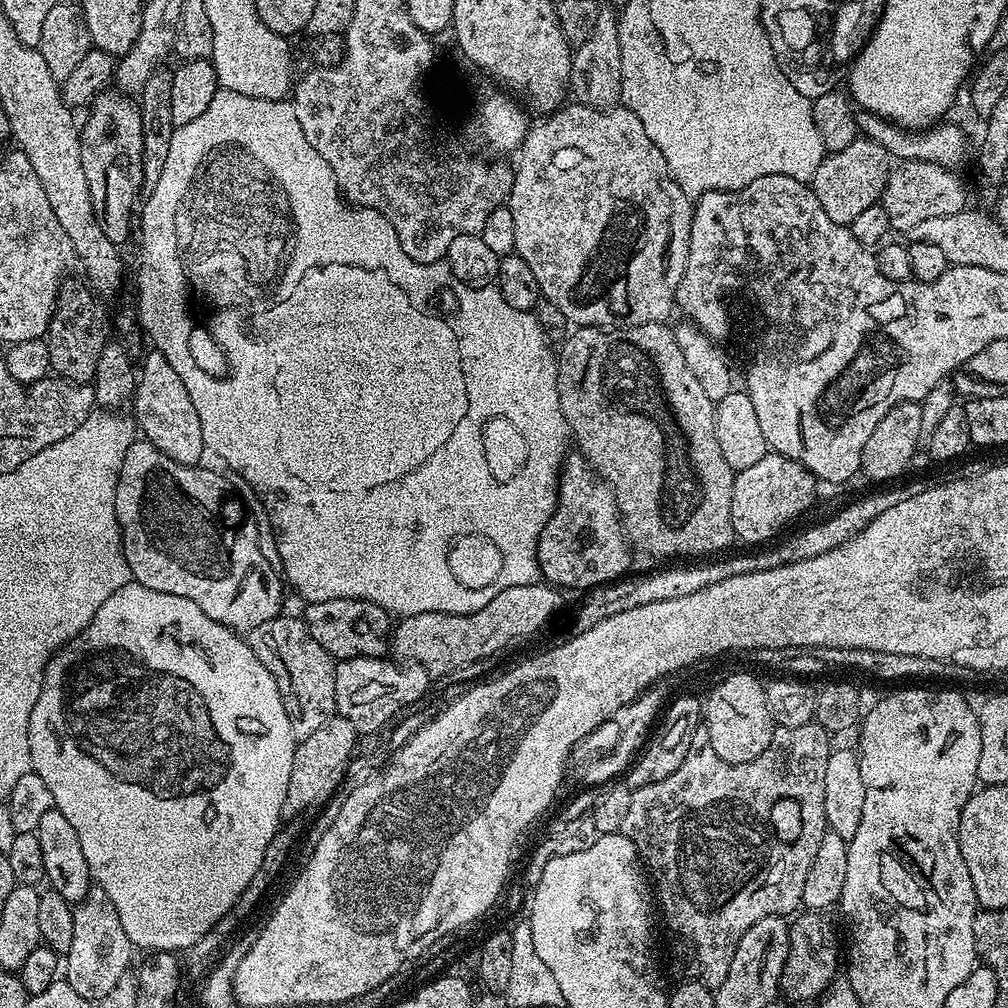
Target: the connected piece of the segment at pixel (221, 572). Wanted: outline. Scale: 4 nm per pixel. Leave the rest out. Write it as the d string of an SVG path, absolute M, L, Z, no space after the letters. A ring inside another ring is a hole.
M133 440L130 450L126 450L126 458L122 458L114 498L116 517L124 538L124 557L135 583L162 594L190 598L190 602L214 618L214 622L244 634L247 628L255 624L256 627L262 626L281 615L280 603L284 600L285 585L281 573L272 569L269 557L258 548L255 522L235 489L219 471L211 472L204 467L179 464L174 462L174 458L162 454L162 450L155 448L149 440ZM232 560L240 560L240 564L236 564L236 572L232 572Z

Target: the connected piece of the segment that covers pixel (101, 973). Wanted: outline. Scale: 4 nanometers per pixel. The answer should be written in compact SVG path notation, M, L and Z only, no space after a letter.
M98 886L89 888L86 898L72 910L74 918L74 943L66 953L66 979L82 998L98 1002L110 990L116 988L119 980L125 979L128 963L132 960L134 946L122 930L122 922L118 918L118 910L114 910L114 902Z

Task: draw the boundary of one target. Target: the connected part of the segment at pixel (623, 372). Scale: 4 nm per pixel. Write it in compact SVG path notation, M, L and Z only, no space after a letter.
M661 322L629 328L577 327L560 352L558 348L558 398L579 455L612 489L627 539L656 556L700 556L734 544L730 518L734 473L718 446L715 403L706 398L706 390L686 366L675 331L668 326Z

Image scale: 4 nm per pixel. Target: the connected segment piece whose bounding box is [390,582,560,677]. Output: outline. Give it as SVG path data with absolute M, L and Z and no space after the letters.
M544 582L510 586L502 590L502 594L494 594L482 610L461 616L449 612L427 612L403 617L391 633L391 651L405 656L405 661L422 665L433 677L452 672L455 668L464 668L475 660L484 660L502 651L515 640L534 635L555 614L560 604L560 596L556 592L559 591L555 587Z

